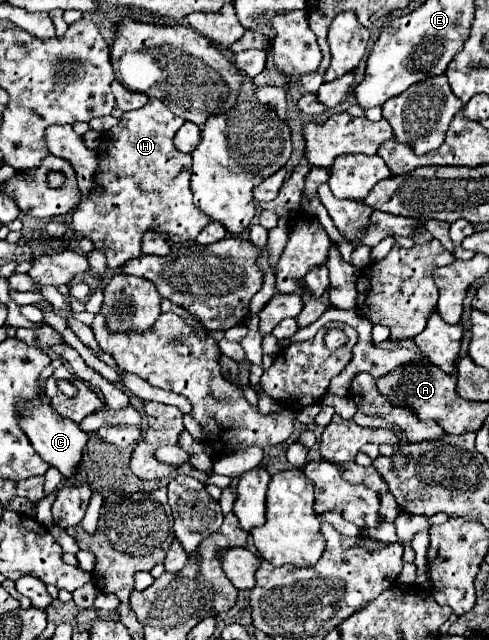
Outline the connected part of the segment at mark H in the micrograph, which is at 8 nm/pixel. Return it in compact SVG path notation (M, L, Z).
M148 99L142 109L122 113L120 123L102 135L102 143L98 147L98 169L94 181L102 187L102 193L88 195L78 203L78 209L72 215L72 225L76 233L88 235L96 249L108 257L108 267L118 269L126 261L142 255L142 237L148 231L164 233L172 243L178 241L194 241L196 235L210 223L192 203L190 191L190 167L192 157L180 153L172 139L176 131L184 125L180 117L176 117L160 99Z

